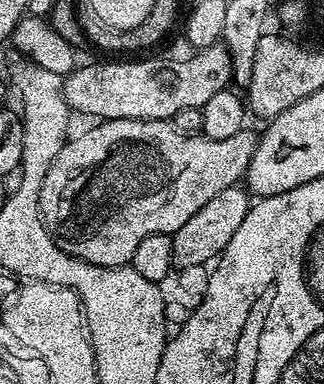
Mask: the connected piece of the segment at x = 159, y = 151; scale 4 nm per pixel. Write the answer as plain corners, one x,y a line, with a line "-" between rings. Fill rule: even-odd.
107,119
96,125
61,146
51,169
47,169
47,177
43,177
39,209
47,233
63,253
100,267
124,267
143,237
173,236
183,229
211,197
244,180
251,157
258,150
258,132
250,129
223,140
211,140
203,134
179,133
172,122
164,119

